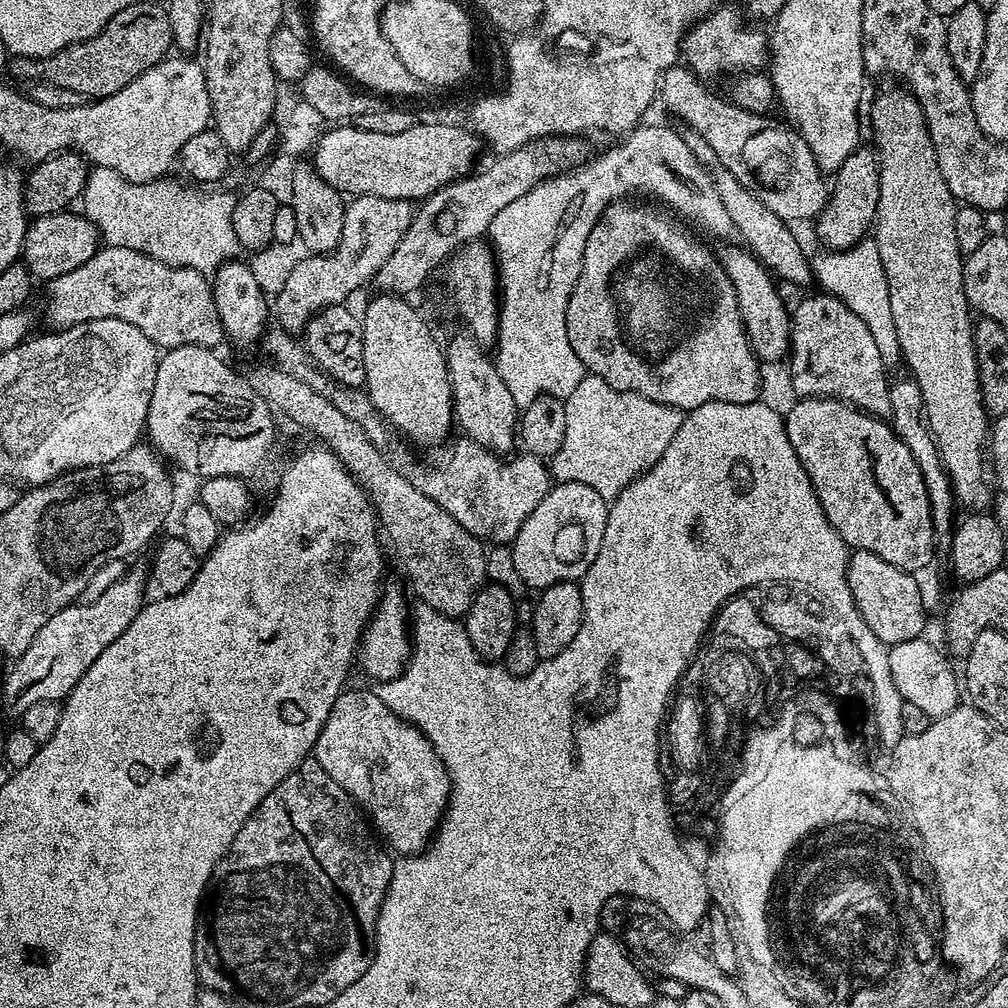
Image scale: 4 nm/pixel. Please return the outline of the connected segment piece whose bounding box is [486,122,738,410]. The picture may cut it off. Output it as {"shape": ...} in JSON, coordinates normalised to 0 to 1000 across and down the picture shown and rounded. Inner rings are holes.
{"shape":[[[639,121],[628,127],[592,159],[584,158],[578,165],[539,179],[534,185],[530,185],[530,188],[518,192],[518,196],[506,200],[506,204],[501,204],[484,225],[482,234],[492,255],[496,300],[496,322],[490,338],[490,360],[498,379],[502,379],[502,387],[506,387],[513,406],[525,404],[535,393],[563,395],[569,387],[575,356],[573,351],[569,351],[569,343],[565,343],[565,335],[562,335],[562,304],[565,300],[565,292],[569,292],[569,284],[577,268],[581,236],[585,236],[585,228],[589,228],[589,220],[593,220],[597,208],[616,191],[623,192],[626,187],[635,187],[639,183],[645,193],[652,194],[669,209],[676,210],[683,217],[695,222],[700,229],[707,230],[712,237],[718,238],[714,240],[731,237],[728,219],[719,209],[705,173],[685,153],[674,130],[643,122]]]}

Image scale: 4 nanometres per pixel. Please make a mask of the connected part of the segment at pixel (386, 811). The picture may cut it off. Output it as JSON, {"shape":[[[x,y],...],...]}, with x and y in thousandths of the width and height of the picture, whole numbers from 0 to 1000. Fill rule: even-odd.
{"shape":[[[372,686],[338,687],[331,700],[327,700],[327,708],[323,708],[323,716],[313,733],[312,753],[353,795],[367,817],[369,813],[368,820],[373,820],[381,828],[380,836],[385,836],[384,840],[390,846],[416,847],[425,840],[440,811],[444,790],[448,786],[448,775],[444,773],[444,765],[429,737],[410,718],[398,710],[392,710],[379,696],[379,692],[373,690]]]}

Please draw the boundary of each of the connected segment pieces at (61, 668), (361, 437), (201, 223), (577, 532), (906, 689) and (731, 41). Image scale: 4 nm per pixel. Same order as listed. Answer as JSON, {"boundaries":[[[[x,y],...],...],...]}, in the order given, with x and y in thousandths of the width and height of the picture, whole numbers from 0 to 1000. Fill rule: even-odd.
{"boundaries":[[[[131,563],[124,571],[120,570],[113,577],[113,581],[105,581],[104,587],[93,593],[93,597],[88,599],[66,599],[62,605],[58,605],[58,609],[54,609],[54,613],[50,613],[50,617],[46,617],[46,621],[42,621],[42,625],[38,625],[38,629],[34,629],[34,637],[30,637],[30,641],[26,641],[26,645],[18,652],[15,652],[12,664],[8,667],[8,672],[4,675],[4,706],[8,710],[21,712],[26,708],[26,704],[38,696],[57,696],[63,695],[71,688],[73,681],[77,681],[77,677],[81,673],[81,669],[85,669],[85,665],[89,665],[89,661],[93,661],[93,657],[101,649],[101,645],[105,645],[105,641],[109,641],[109,637],[116,635],[121,630],[121,625],[125,625],[125,621],[129,621],[129,617],[133,617],[133,613],[143,602],[145,598],[145,590],[143,591],[143,575],[145,579],[145,567],[139,563]]],[[[269,360],[262,361],[254,361],[244,369],[248,387],[252,387],[258,397],[275,410],[278,408],[284,416],[311,429],[317,436],[314,438],[326,444],[335,458],[339,458],[339,462],[357,479],[369,503],[373,505],[373,514],[384,543],[385,540],[389,543],[410,585],[417,590],[416,598],[427,600],[440,611],[459,612],[470,597],[473,585],[482,578],[480,570],[484,567],[484,556],[480,553],[481,541],[478,537],[458,526],[458,522],[454,522],[454,518],[450,518],[450,514],[446,514],[446,510],[442,510],[442,506],[438,506],[431,494],[423,494],[415,482],[391,466],[386,456],[373,445],[371,438],[363,435],[355,419],[347,419],[343,411],[337,410],[328,399],[323,399],[319,391],[308,387],[304,379],[288,375],[288,371]]],[[[88,170],[81,193],[81,213],[93,223],[106,245],[137,248],[170,266],[191,266],[210,272],[218,263],[235,257],[240,247],[230,223],[233,197],[214,190],[218,188],[199,188],[167,178],[134,183],[116,171]]],[[[577,478],[549,479],[508,535],[509,565],[531,585],[578,575],[589,554],[593,554],[604,503],[597,490],[585,486],[585,482],[577,482]]],[[[921,633],[891,637],[884,640],[881,645],[883,673],[887,673],[887,681],[891,681],[891,688],[897,693],[897,697],[919,704],[922,712],[942,708],[942,704],[950,700],[951,694],[948,693],[954,690],[950,682],[949,664],[947,667],[940,660],[941,652],[934,644],[933,647],[921,636]]],[[[715,6],[707,8],[696,20],[679,33],[677,60],[694,77],[721,73],[742,73],[759,66],[763,59],[762,36],[738,25],[735,9]],[[735,16],[735,17],[734,17]]]]}

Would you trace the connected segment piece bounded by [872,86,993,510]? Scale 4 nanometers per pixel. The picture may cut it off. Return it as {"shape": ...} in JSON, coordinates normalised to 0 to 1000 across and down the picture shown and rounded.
{"shape":[[[888,85],[882,91],[877,91],[865,103],[865,135],[869,138],[867,150],[873,161],[873,180],[871,181],[871,208],[867,223],[867,237],[871,244],[871,253],[875,255],[875,268],[879,268],[879,284],[883,288],[883,309],[887,312],[887,323],[891,327],[891,339],[893,340],[893,352],[896,360],[901,360],[904,376],[908,377],[911,387],[915,387],[915,399],[917,410],[921,416],[921,422],[925,428],[927,438],[931,442],[931,450],[937,459],[937,465],[944,479],[944,491],[960,503],[960,506],[976,506],[984,496],[984,484],[982,479],[982,464],[978,459],[978,441],[982,437],[982,414],[976,406],[972,380],[970,379],[970,359],[966,351],[966,313],[962,309],[962,303],[956,291],[956,260],[950,248],[950,236],[946,233],[946,216],[950,199],[942,192],[942,185],[935,177],[935,169],[931,169],[931,153],[927,153],[927,141],[923,137],[923,129],[919,125],[919,117],[915,113],[915,105],[905,96],[905,92],[896,86]]]}

